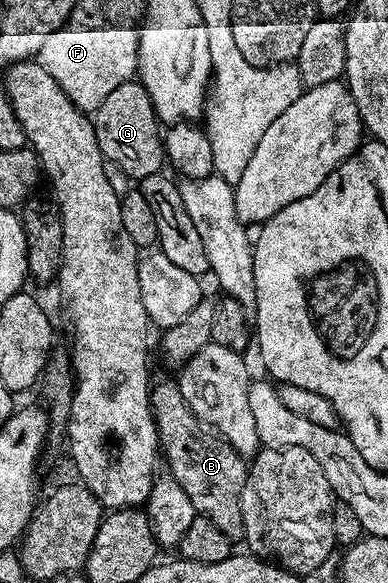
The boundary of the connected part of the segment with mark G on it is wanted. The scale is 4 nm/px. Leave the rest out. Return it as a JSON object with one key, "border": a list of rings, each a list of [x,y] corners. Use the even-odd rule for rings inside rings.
{"border":[[[139,80],[122,83],[106,95],[106,100],[94,110],[94,124],[98,147],[105,161],[118,163],[129,179],[149,177],[165,168],[162,122],[156,116],[154,103]]]}

